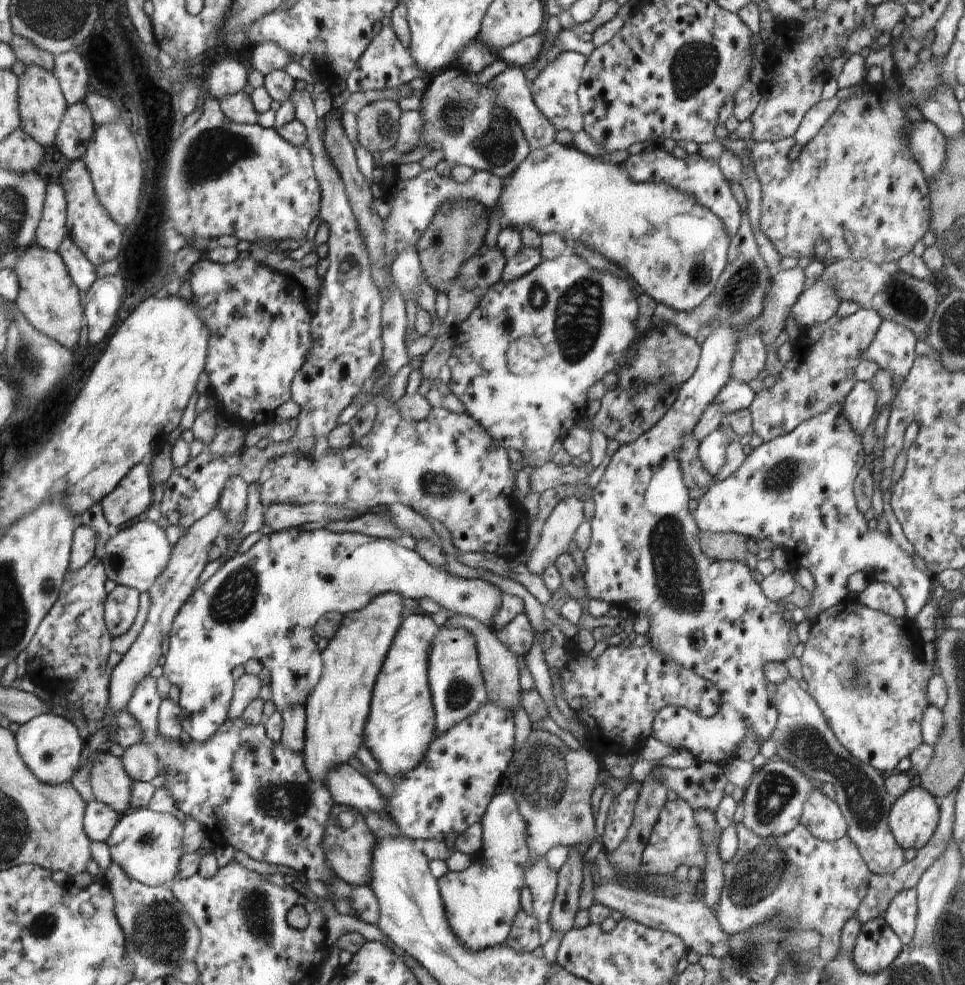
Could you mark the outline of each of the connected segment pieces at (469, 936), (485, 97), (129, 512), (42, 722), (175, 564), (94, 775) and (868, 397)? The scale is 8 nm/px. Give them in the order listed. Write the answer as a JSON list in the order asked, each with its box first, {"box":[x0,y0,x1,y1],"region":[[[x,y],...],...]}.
[{"box":[438,788,528,950],"region":[[[512,788],[494,795],[481,821],[483,836],[480,849],[469,869],[448,872],[438,878],[438,887],[456,940],[470,948],[482,950],[507,940],[512,922],[521,910],[520,896],[524,887],[524,864],[528,864],[528,824],[520,816]]]},{"box":[416,68,531,180],"region":[[[448,68],[446,72],[438,72],[422,96],[419,112],[424,128],[416,148],[428,146],[442,150],[450,169],[465,165],[474,171],[490,172],[507,180],[531,149],[514,116],[496,104],[494,94],[496,90],[492,84],[478,86],[470,80],[469,74],[463,74],[458,69]]]},{"box":[100,464,152,526],"region":[[[138,464],[119,486],[100,503],[104,518],[112,526],[138,518],[150,508],[152,502],[152,482],[148,468]]]},{"box":[16,712,84,784],"region":[[[54,712],[35,716],[28,723],[20,725],[16,732],[16,745],[24,764],[42,784],[64,784],[71,782],[72,774],[78,768],[84,742],[78,730],[63,715]]]},{"box":[108,507,227,712],"region":[[[216,507],[212,512],[208,512],[206,516],[194,522],[176,542],[171,563],[164,568],[163,575],[160,575],[160,578],[156,580],[149,591],[150,610],[148,610],[146,624],[140,630],[138,638],[130,646],[130,650],[122,656],[122,660],[112,672],[108,712],[126,711],[128,700],[134,696],[136,686],[140,686],[142,680],[146,679],[159,664],[160,657],[163,655],[163,640],[166,640],[166,636],[170,633],[174,618],[176,618],[186,600],[193,594],[192,592],[198,584],[198,578],[208,564],[208,552],[210,552],[216,536],[221,533],[224,524],[227,524],[227,522],[226,516]]]},{"box":[90,753,132,816],"region":[[[110,753],[98,754],[90,766],[93,799],[110,806],[120,816],[131,809],[132,784],[122,758]]]},{"box":[843,382,877,436],"region":[[[855,382],[854,388],[843,403],[843,414],[850,428],[862,436],[872,424],[876,412],[877,396],[868,382]]]}]

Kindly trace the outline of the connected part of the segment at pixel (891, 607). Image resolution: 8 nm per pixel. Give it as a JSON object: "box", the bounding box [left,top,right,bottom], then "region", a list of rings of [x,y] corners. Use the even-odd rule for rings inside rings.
{"box":[854,579,906,618],"region":[[[871,579],[868,588],[854,597],[864,606],[895,618],[906,615],[902,596],[890,584]]]}

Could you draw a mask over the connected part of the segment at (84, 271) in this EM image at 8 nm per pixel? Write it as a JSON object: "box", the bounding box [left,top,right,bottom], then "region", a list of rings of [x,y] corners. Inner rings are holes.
{"box":[58,237,98,295],"region":[[[69,237],[64,239],[62,246],[58,248],[58,253],[66,262],[68,273],[79,286],[80,293],[85,295],[90,290],[90,286],[98,280],[96,266],[84,256],[84,252],[81,252]]]}

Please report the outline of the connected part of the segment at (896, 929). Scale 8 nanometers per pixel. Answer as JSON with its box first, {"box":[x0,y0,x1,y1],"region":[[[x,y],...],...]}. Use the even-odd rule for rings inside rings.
{"box":[883,888,918,948],"region":[[[916,888],[900,890],[890,902],[883,914],[884,920],[892,928],[892,932],[900,938],[906,948],[912,943],[916,929],[918,912],[918,894]]]}

